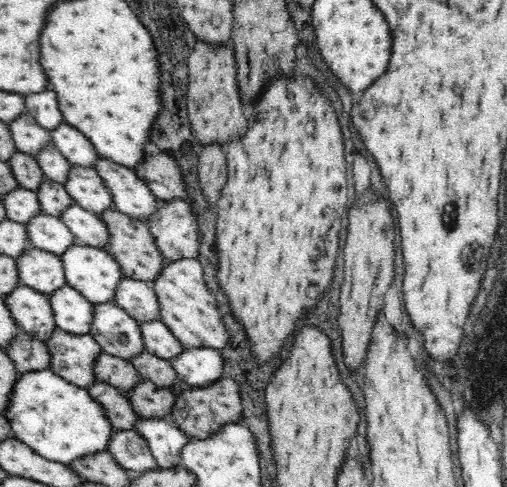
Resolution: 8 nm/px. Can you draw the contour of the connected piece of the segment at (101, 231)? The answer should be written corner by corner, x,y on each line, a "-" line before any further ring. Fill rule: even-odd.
72,204
62,215
61,220
72,231
76,243
99,249
108,244
108,227
93,212

